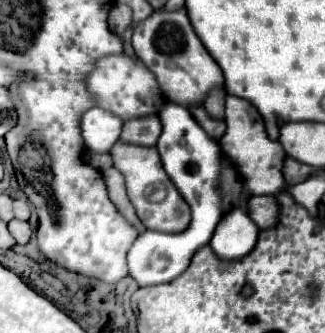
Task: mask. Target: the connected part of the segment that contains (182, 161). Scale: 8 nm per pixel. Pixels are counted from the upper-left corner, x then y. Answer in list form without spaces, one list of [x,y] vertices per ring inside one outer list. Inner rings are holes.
[[[165,103],[159,119],[163,123],[163,133],[157,141],[157,149],[167,175],[171,177],[173,185],[179,187],[179,193],[183,193],[183,199],[191,207],[191,223],[181,233],[159,233],[147,229],[135,239],[133,247],[127,253],[127,265],[129,275],[141,287],[167,283],[179,277],[191,263],[195,251],[211,241],[211,235],[223,215],[223,191],[219,181],[227,157],[223,155],[219,143],[199,127],[189,109],[183,105]]]

